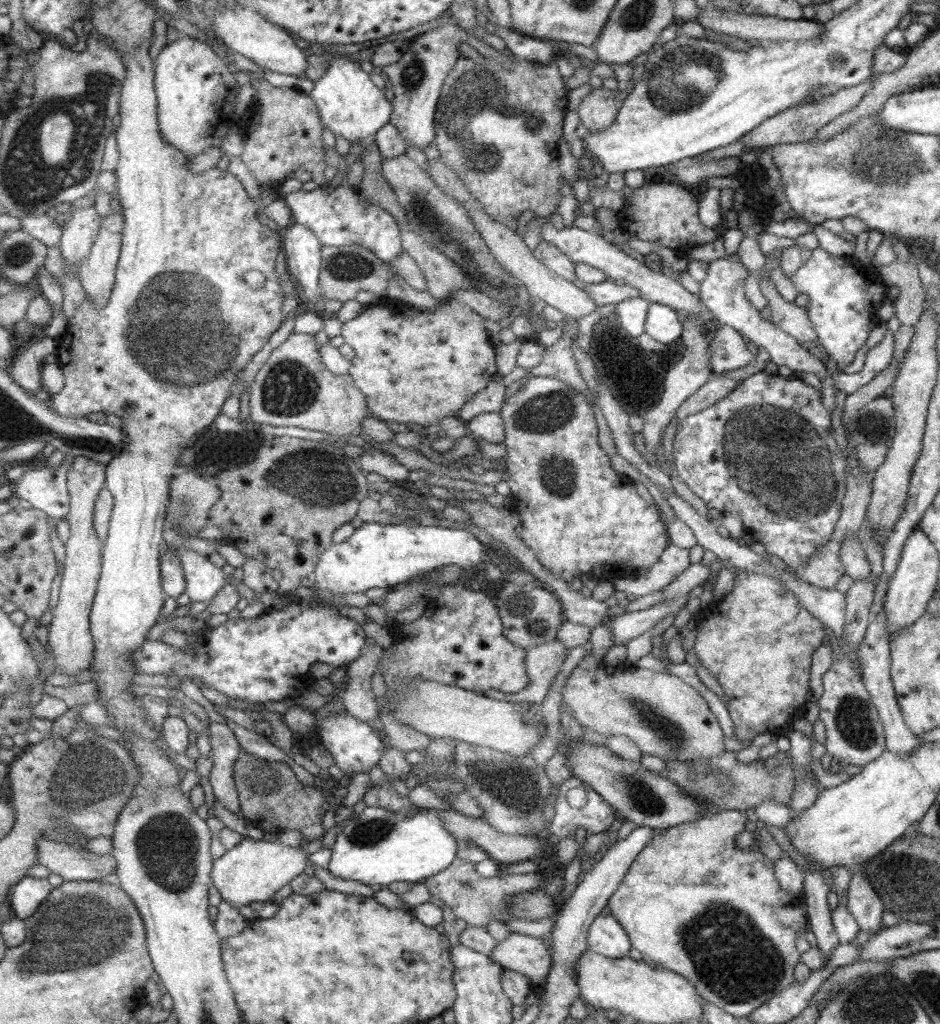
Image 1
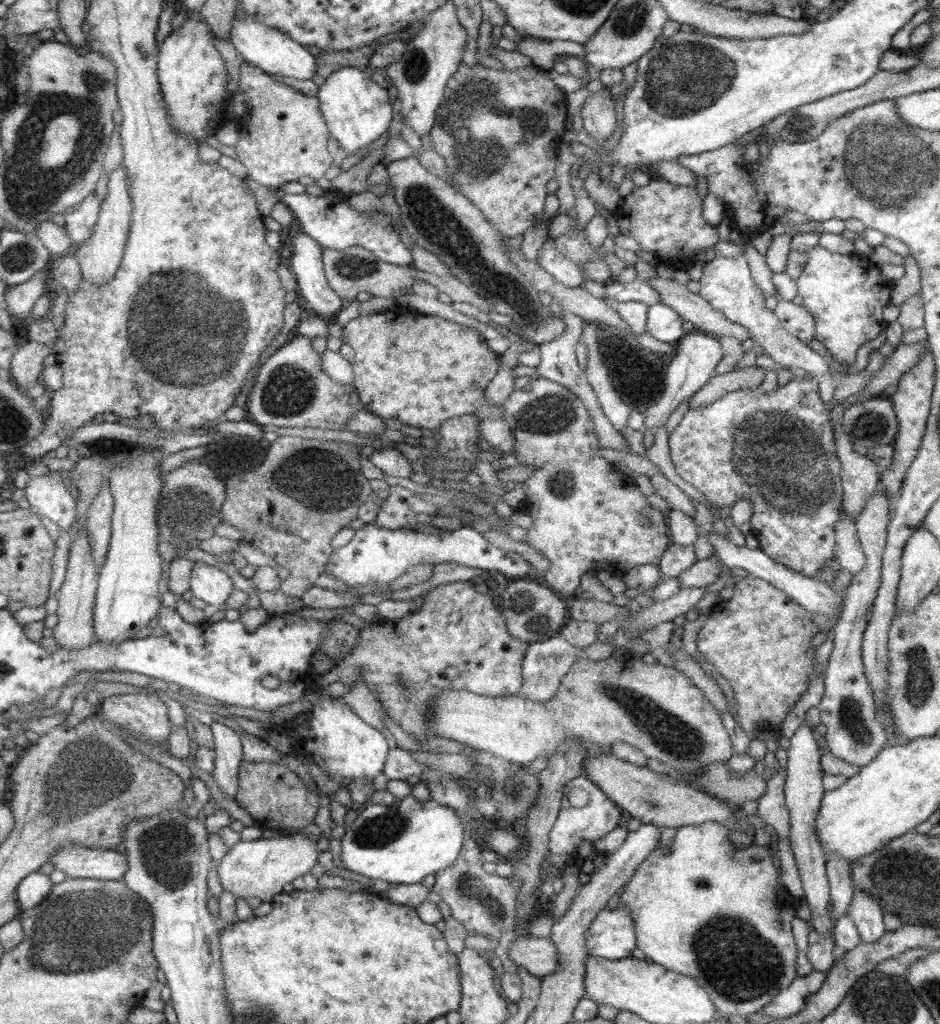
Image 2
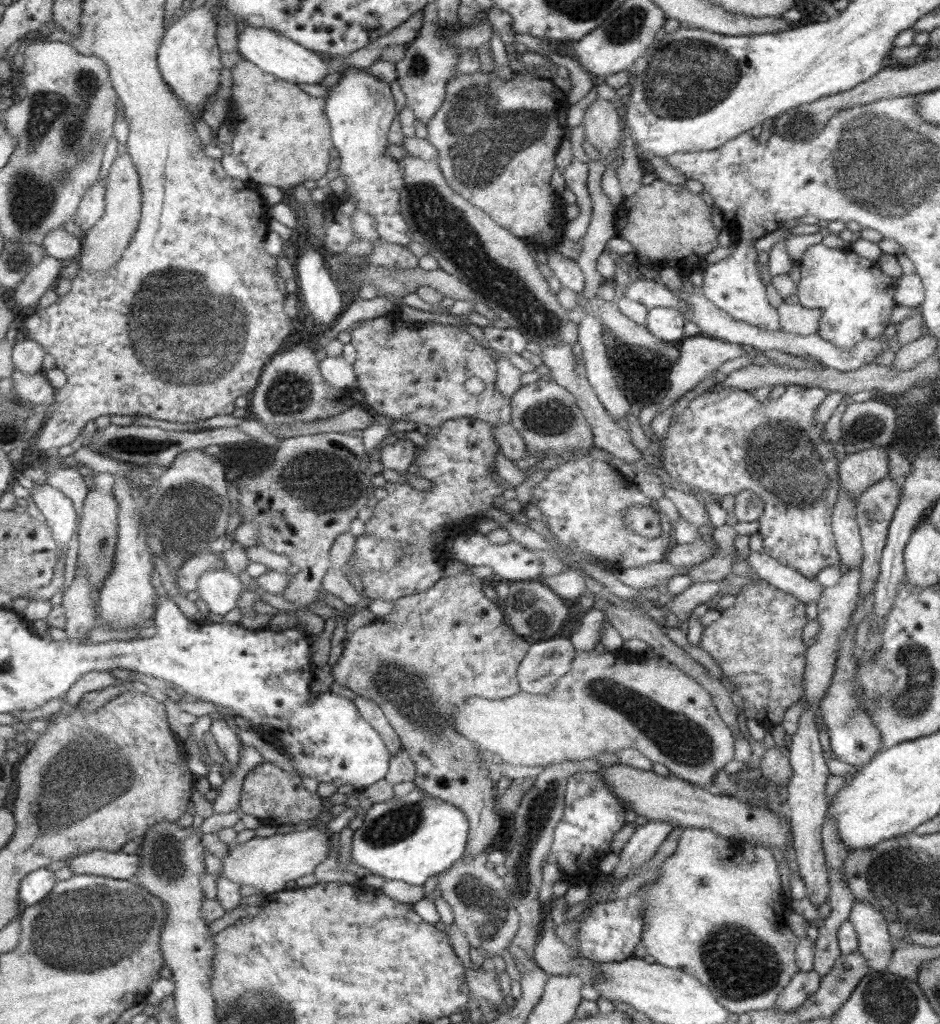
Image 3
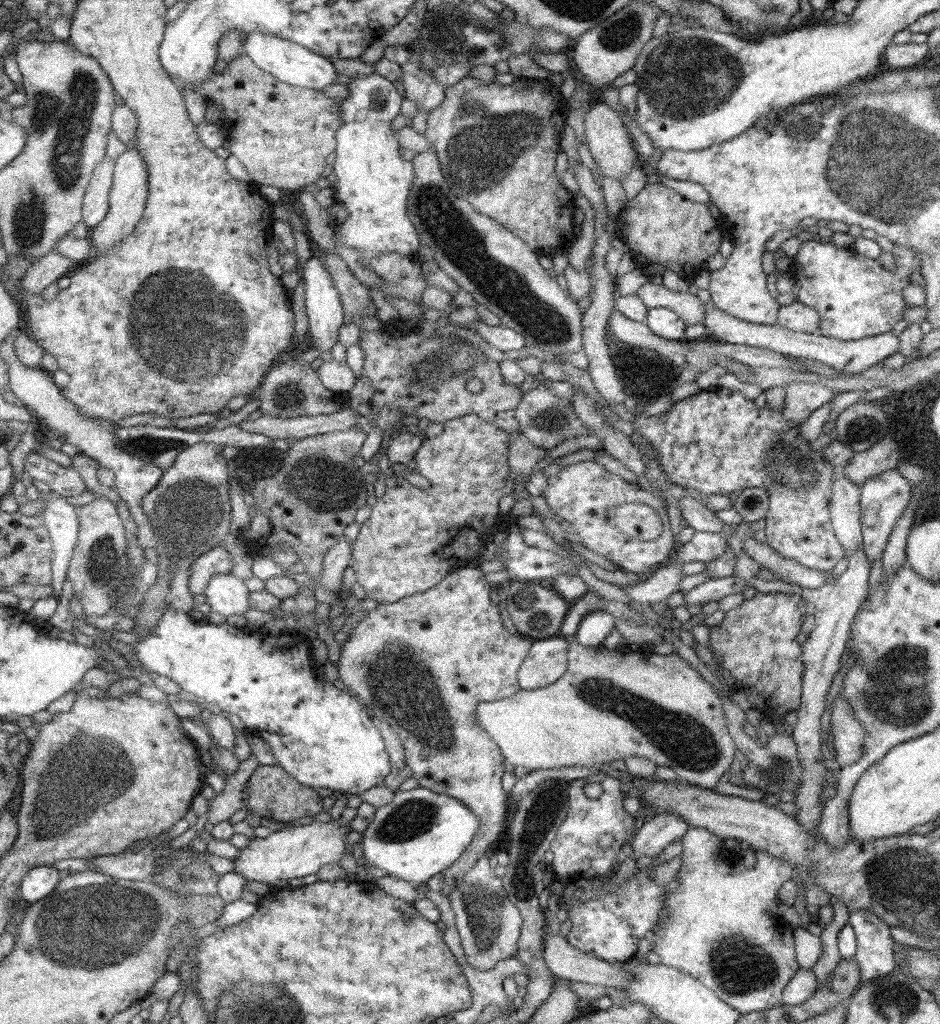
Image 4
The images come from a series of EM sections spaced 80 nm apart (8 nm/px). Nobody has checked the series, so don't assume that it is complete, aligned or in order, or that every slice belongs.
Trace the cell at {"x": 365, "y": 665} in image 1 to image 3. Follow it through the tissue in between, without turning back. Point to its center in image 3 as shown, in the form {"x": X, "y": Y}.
{"x": 373, "y": 716}

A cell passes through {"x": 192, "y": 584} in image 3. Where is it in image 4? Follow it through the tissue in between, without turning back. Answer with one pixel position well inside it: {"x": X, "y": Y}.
{"x": 218, "y": 562}

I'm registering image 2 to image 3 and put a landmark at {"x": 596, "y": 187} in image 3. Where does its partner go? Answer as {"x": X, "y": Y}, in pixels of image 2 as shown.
{"x": 596, "y": 187}

